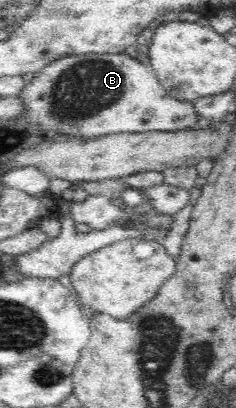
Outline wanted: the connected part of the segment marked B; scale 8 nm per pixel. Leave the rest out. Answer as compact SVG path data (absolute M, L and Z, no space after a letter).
M127 52L104 54L78 54L61 58L45 66L22 91L21 98L27 100L27 113L23 118L40 122L44 131L60 131L64 136L100 137L115 133L158 132L181 133L200 132L195 103L180 102L162 88L157 72L150 62L143 64L136 56Z

